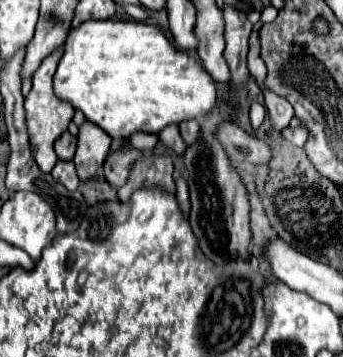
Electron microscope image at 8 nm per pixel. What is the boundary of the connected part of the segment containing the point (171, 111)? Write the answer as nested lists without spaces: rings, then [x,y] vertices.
[[[85,21],[69,29],[65,49],[53,79],[57,99],[67,101],[73,109],[83,111],[87,121],[99,125],[113,139],[123,141],[135,133],[159,133],[171,123],[197,119],[209,113],[215,105],[217,91],[207,71],[197,63],[191,53],[175,49],[167,37],[155,27],[139,21]]]

